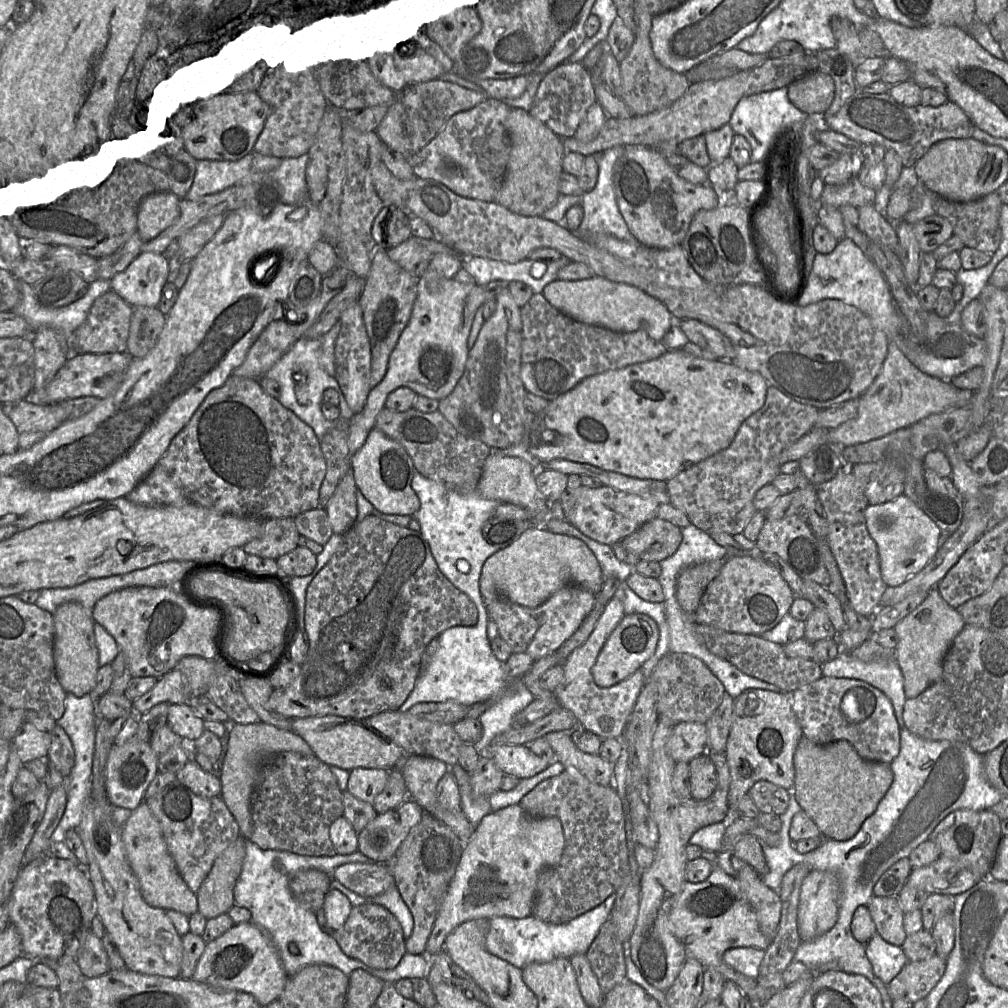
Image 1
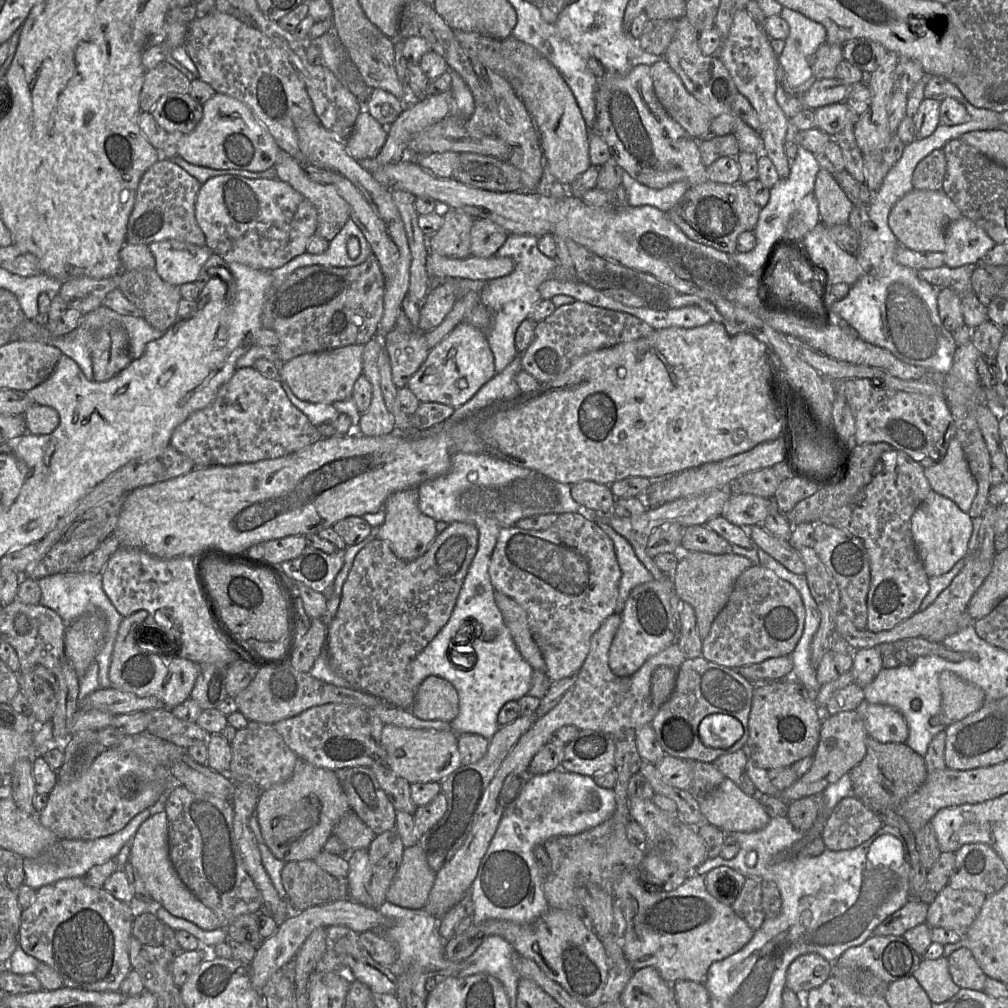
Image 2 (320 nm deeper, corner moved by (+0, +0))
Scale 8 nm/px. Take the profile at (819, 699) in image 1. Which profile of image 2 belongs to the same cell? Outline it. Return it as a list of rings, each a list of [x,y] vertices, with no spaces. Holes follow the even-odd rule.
[[[863,700],[855,710],[861,717],[869,737],[881,743],[905,743],[908,726],[899,711]]]

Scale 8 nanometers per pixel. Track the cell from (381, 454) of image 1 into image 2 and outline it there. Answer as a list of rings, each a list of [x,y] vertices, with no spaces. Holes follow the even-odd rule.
[[[417,487],[398,491],[390,495],[383,506],[385,522],[378,528],[377,539],[385,541],[401,560],[413,561],[422,556],[438,535],[436,520],[423,514],[419,509]]]

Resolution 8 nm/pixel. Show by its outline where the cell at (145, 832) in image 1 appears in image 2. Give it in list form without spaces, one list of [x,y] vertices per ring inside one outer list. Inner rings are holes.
[[[158,811],[144,821],[130,845],[129,861],[144,883],[148,897],[175,917],[185,919],[199,928],[212,931],[221,928],[216,914],[205,906],[184,884],[170,859],[166,812]]]

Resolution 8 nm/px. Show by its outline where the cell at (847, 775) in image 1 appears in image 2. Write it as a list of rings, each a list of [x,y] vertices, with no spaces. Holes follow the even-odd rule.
[[[872,737],[865,741],[866,754],[862,761],[849,771],[851,794],[870,809],[870,803],[898,807],[926,779],[925,760],[906,743],[881,743]]]

